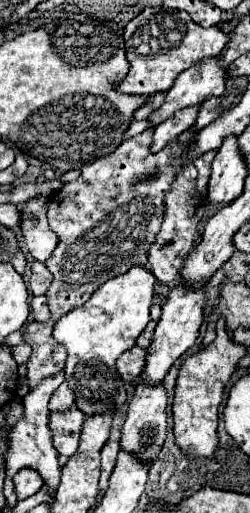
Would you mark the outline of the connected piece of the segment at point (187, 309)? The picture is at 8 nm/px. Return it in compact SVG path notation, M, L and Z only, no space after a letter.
M175 286L171 288L171 294L167 298L167 302L163 304L163 314L161 314L161 320L157 322L157 328L155 328L155 334L153 334L153 340L147 348L147 358L145 358L145 368L143 372L131 382L133 386L139 386L141 382L147 382L147 384L159 384L165 374L169 372L169 368L173 366L173 362L185 354L197 340L199 336L199 328L203 324L203 308L205 308L205 292L203 288L199 290L189 290L185 286Z

